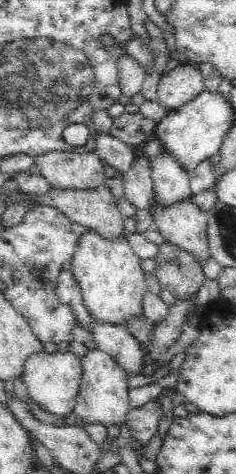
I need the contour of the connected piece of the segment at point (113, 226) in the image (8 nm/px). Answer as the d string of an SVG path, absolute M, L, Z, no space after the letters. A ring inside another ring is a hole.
M99 186L93 190L63 190L52 188L48 192L48 197L45 195L35 195L37 205L51 205L59 209L72 223L81 224L88 230L96 231L97 234L103 235L104 238L114 239L115 237L127 237L125 233L125 224L123 217L117 209L115 197L107 189L107 187Z

